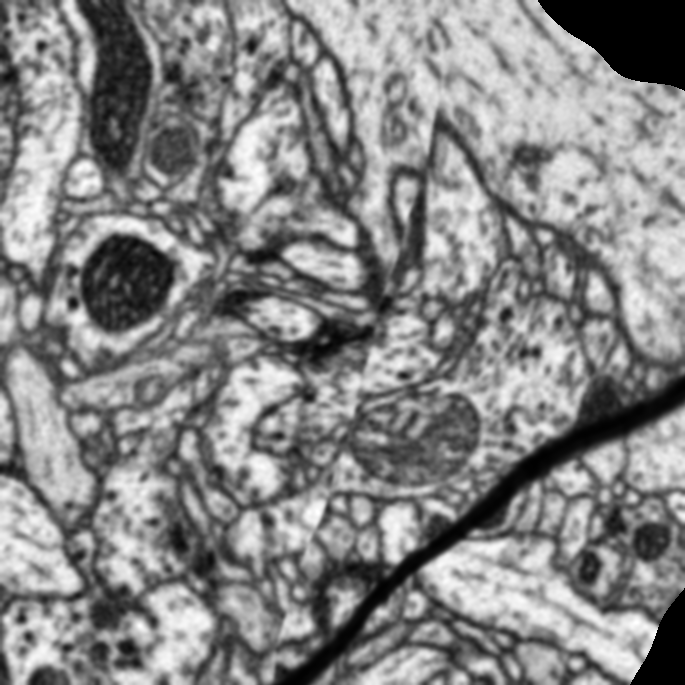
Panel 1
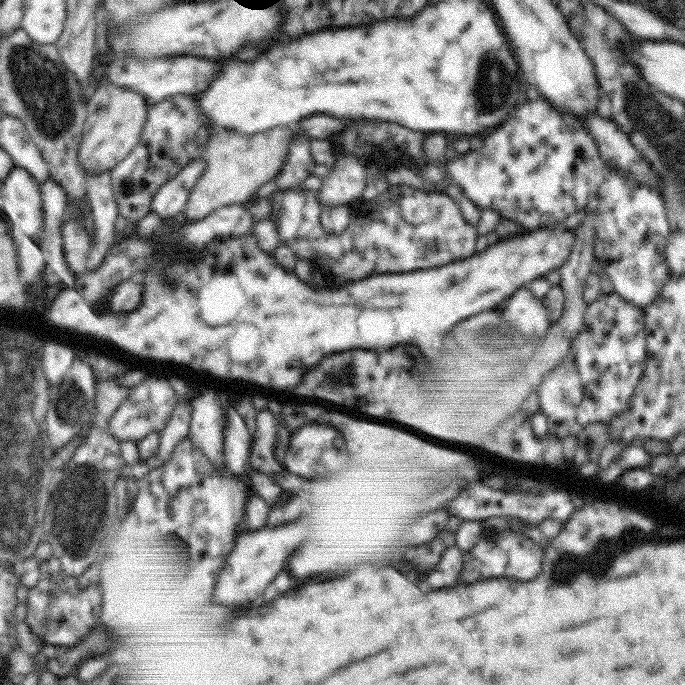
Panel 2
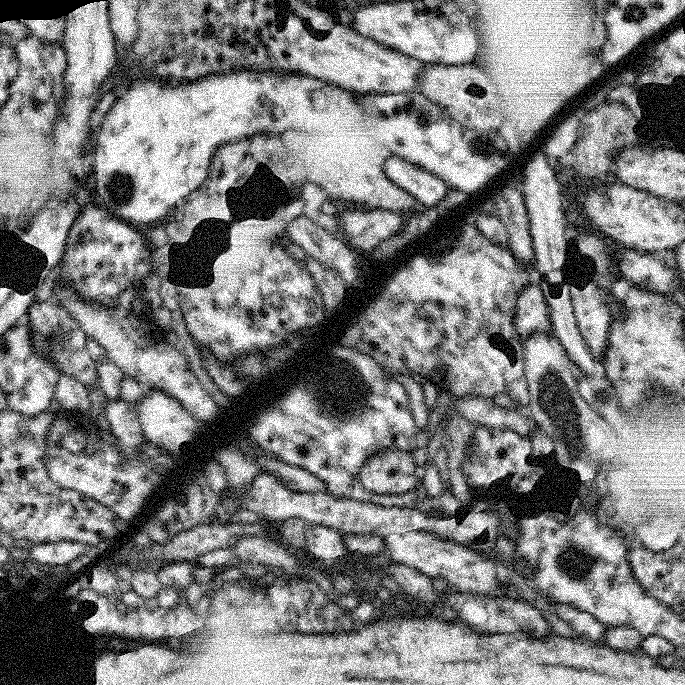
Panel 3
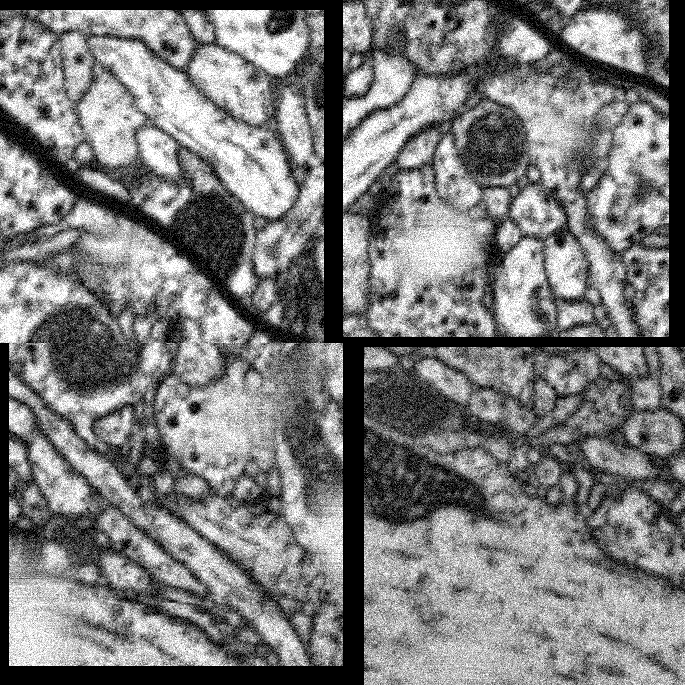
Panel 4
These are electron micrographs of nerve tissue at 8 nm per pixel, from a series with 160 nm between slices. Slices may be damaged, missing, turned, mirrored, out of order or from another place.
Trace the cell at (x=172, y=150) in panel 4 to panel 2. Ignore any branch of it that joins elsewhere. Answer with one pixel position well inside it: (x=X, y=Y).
(x=171, y=199)

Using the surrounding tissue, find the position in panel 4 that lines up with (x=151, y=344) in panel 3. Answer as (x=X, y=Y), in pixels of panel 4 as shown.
(x=579, y=179)

